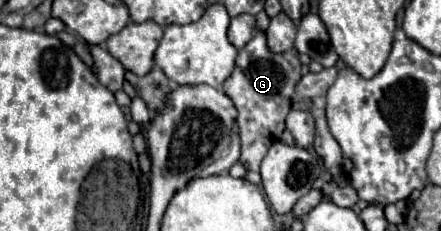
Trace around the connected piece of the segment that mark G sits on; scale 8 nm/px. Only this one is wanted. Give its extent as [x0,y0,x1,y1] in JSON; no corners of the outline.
[222,31,302,171]

